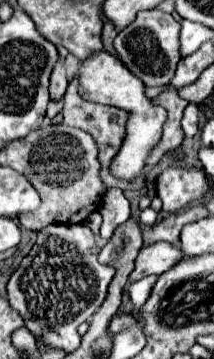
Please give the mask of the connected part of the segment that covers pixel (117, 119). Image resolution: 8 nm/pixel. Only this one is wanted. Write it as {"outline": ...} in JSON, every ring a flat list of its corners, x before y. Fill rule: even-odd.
{"outline":[[71,79,61,113,65,125,79,127,93,135,101,151,101,165,109,167,109,161,113,161,117,149,121,149,121,139,125,139,127,115,123,113,123,109,85,101,77,93,77,81]]}

